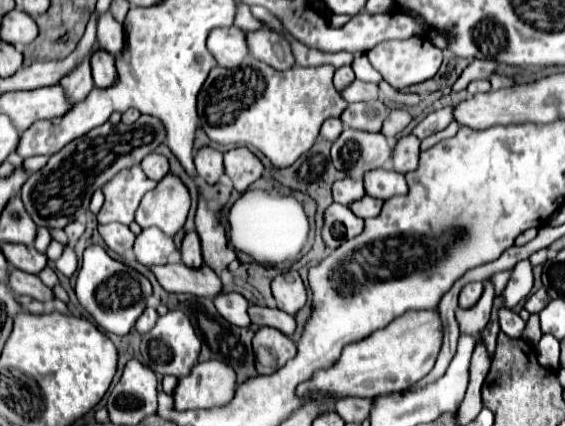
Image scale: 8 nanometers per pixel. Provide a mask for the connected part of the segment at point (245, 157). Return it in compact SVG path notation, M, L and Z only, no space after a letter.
M245 146L229 150L225 156L225 174L229 178L239 178L237 190L247 190L251 182L255 182L263 174L263 164L259 158Z

